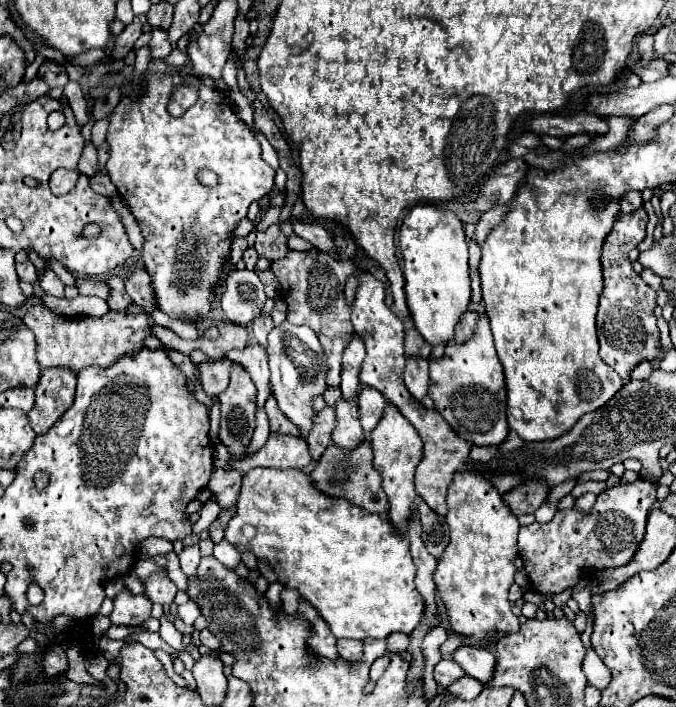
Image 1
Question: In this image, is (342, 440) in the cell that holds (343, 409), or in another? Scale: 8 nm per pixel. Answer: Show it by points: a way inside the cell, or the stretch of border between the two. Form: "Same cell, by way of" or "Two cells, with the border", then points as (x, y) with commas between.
Same cell, by way of (351, 425)

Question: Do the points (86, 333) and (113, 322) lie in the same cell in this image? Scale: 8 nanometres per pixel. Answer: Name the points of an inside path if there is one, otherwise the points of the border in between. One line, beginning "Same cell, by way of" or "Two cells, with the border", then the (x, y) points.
Same cell, by way of (99, 329)

